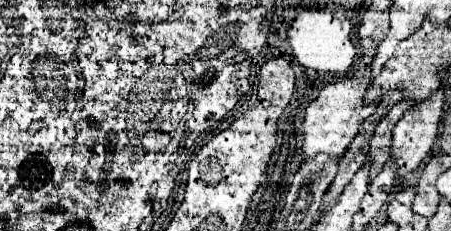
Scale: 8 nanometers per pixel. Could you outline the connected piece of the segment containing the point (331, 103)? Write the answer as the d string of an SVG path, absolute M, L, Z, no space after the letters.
M361 64L359 70L353 74L353 78L327 84L319 98L313 100L305 112L303 120L303 136L305 136L305 160L313 158L317 152L327 152L331 156L341 156L351 140L357 136L361 122L371 116L377 110L377 104L365 104L365 92L371 84L371 66Z

